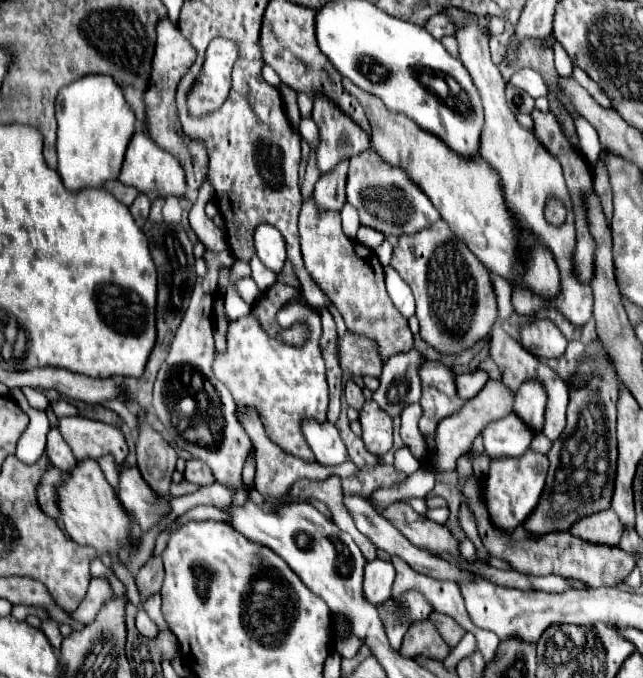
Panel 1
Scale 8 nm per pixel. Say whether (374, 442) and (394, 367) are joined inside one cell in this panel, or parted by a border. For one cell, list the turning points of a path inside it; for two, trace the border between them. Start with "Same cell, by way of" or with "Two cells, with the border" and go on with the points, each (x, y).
Two cells, with the border (372, 399), (376, 402), (376, 405), (379, 405), (379, 408), (381, 410), (384, 410), (393, 419)

